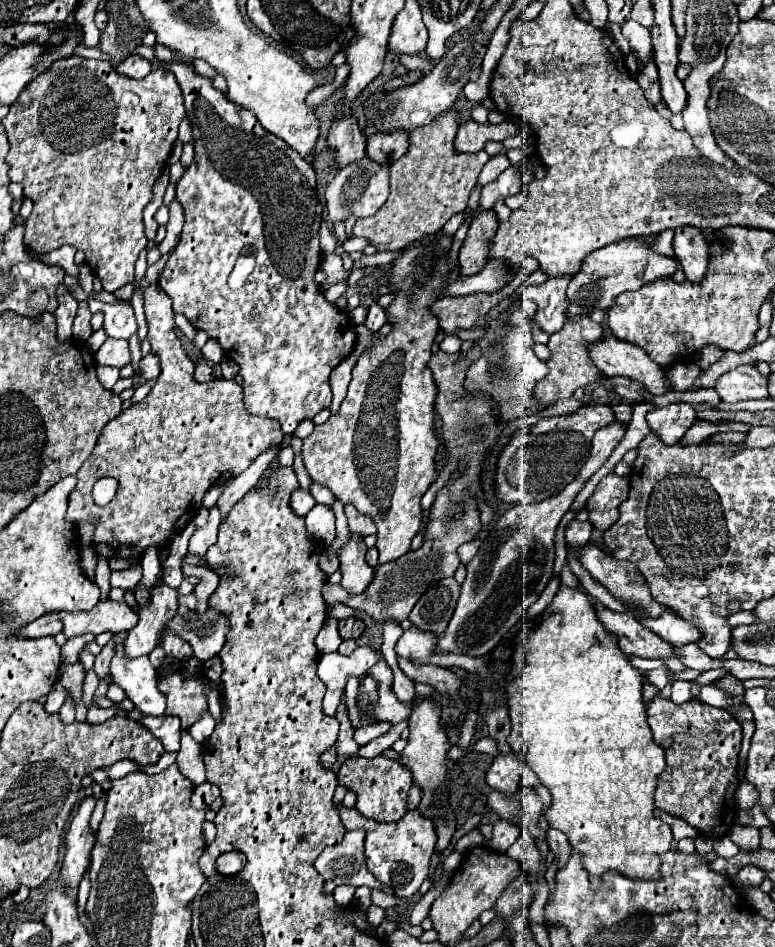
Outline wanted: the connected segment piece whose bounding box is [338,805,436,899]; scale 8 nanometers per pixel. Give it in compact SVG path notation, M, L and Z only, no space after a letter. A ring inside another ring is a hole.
M338 805L338 809L340 809L340 817L342 817L346 831L352 831L352 829L366 831L368 869L376 875L376 879L392 887L396 897L402 897L402 899L412 897L420 889L430 869L430 859L432 859L434 845L436 845L434 823L430 823L430 819L424 819L418 809L408 811L404 819L396 823L378 823L372 819L364 819L358 811L346 809L344 805Z

